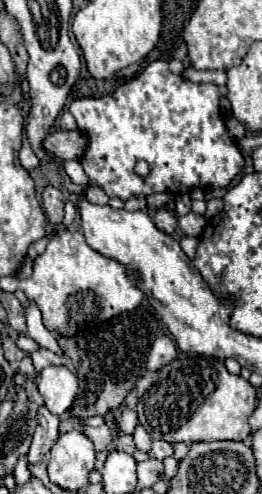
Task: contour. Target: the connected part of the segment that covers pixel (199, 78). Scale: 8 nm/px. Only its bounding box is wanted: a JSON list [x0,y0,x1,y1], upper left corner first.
[183,69,227,85]

